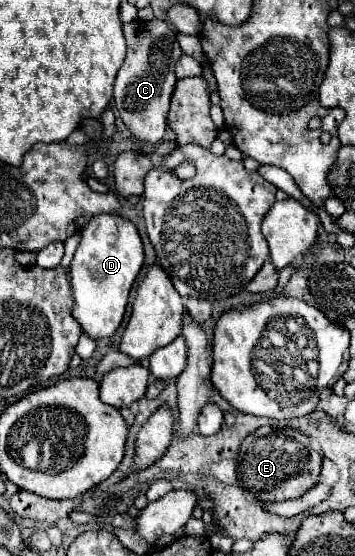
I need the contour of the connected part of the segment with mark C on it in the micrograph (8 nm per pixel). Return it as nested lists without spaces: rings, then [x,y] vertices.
[[[162,19],[152,21],[134,21],[130,25],[122,25],[124,37],[128,41],[128,53],[124,65],[116,75],[114,87],[114,103],[120,111],[124,125],[132,131],[138,141],[144,143],[160,143],[166,131],[166,115],[170,107],[170,97],[176,85],[174,65],[182,55],[180,45],[176,43],[176,33]]]

